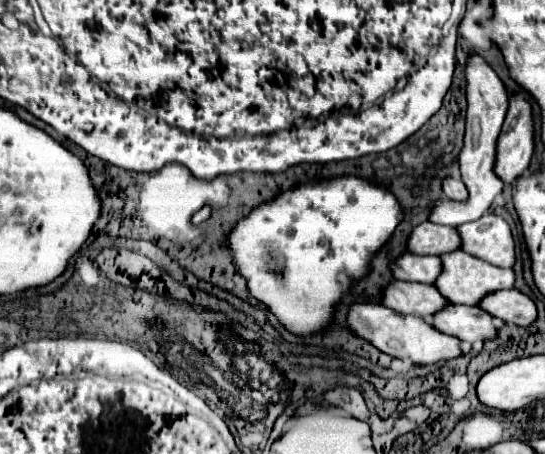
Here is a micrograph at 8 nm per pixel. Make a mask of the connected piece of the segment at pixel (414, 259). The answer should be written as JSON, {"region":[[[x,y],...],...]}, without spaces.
{"region":[[[407,252],[395,264],[391,264],[391,270],[397,280],[435,284],[435,278],[439,278],[441,264],[443,262],[439,256],[417,256]]]}

